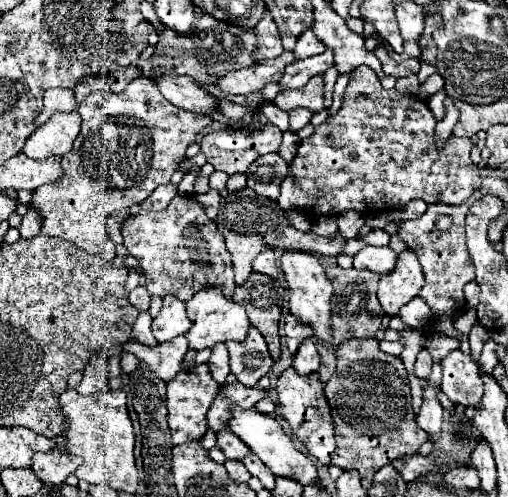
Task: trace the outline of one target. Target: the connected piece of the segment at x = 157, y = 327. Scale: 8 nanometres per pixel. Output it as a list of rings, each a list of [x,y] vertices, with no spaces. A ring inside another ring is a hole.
[[[167,295],[163,299],[161,313],[153,319],[151,331],[159,343],[167,343],[179,335],[185,335],[189,331],[191,323],[185,313],[185,303],[179,301],[175,295]]]

